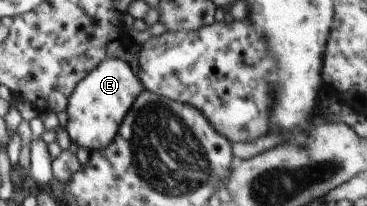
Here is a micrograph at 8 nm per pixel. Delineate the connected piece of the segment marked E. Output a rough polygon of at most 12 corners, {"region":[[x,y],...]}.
{"region":[[100,63],[67,104],[65,130],[107,149],[144,90],[133,65]]}

